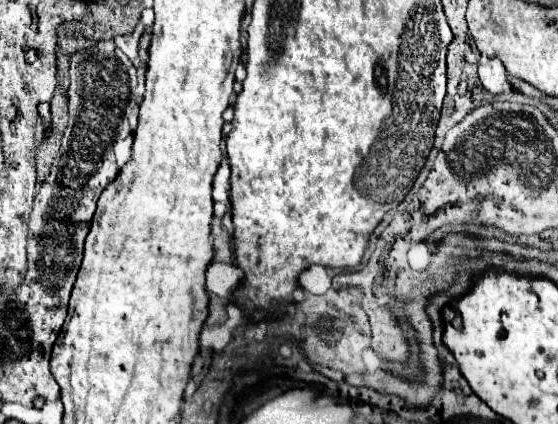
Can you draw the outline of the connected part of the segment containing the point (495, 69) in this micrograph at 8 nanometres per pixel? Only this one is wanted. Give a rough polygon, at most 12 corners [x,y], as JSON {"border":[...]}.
{"border":[[481,56],[479,80],[501,94],[507,70],[501,60]]}

